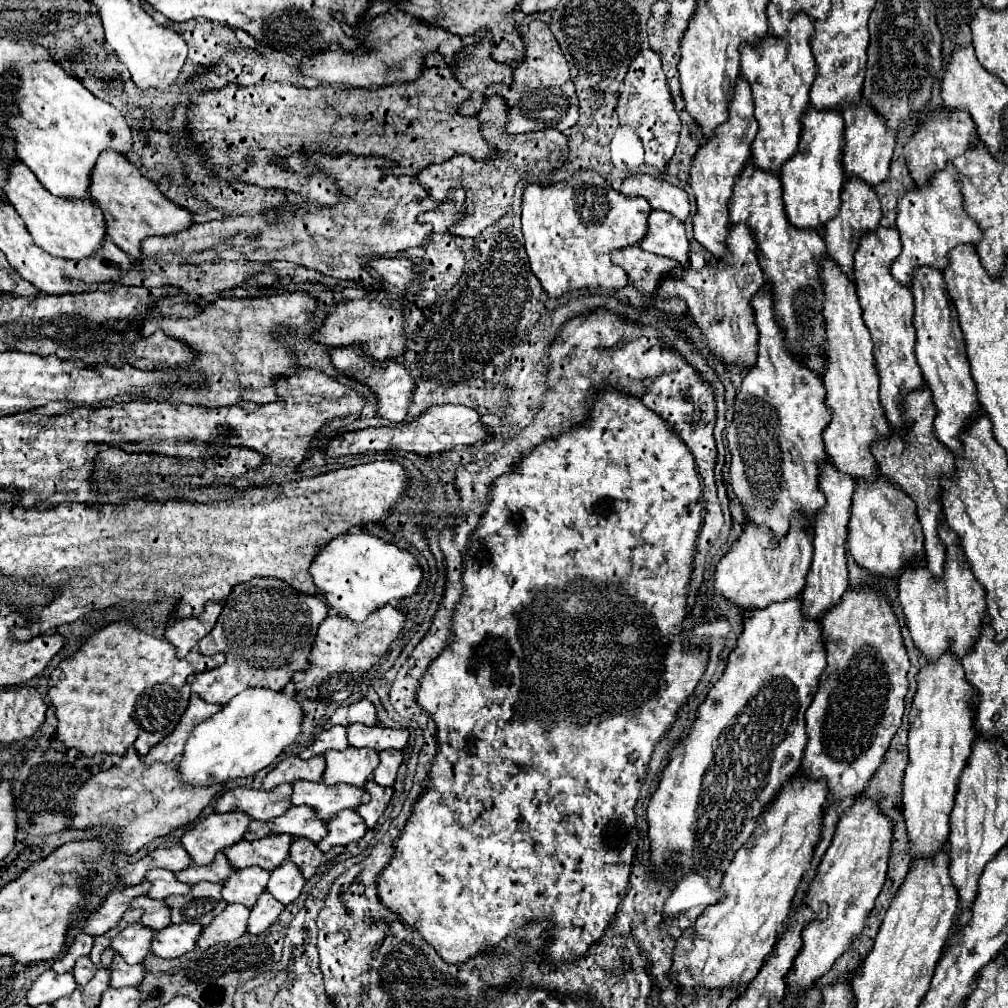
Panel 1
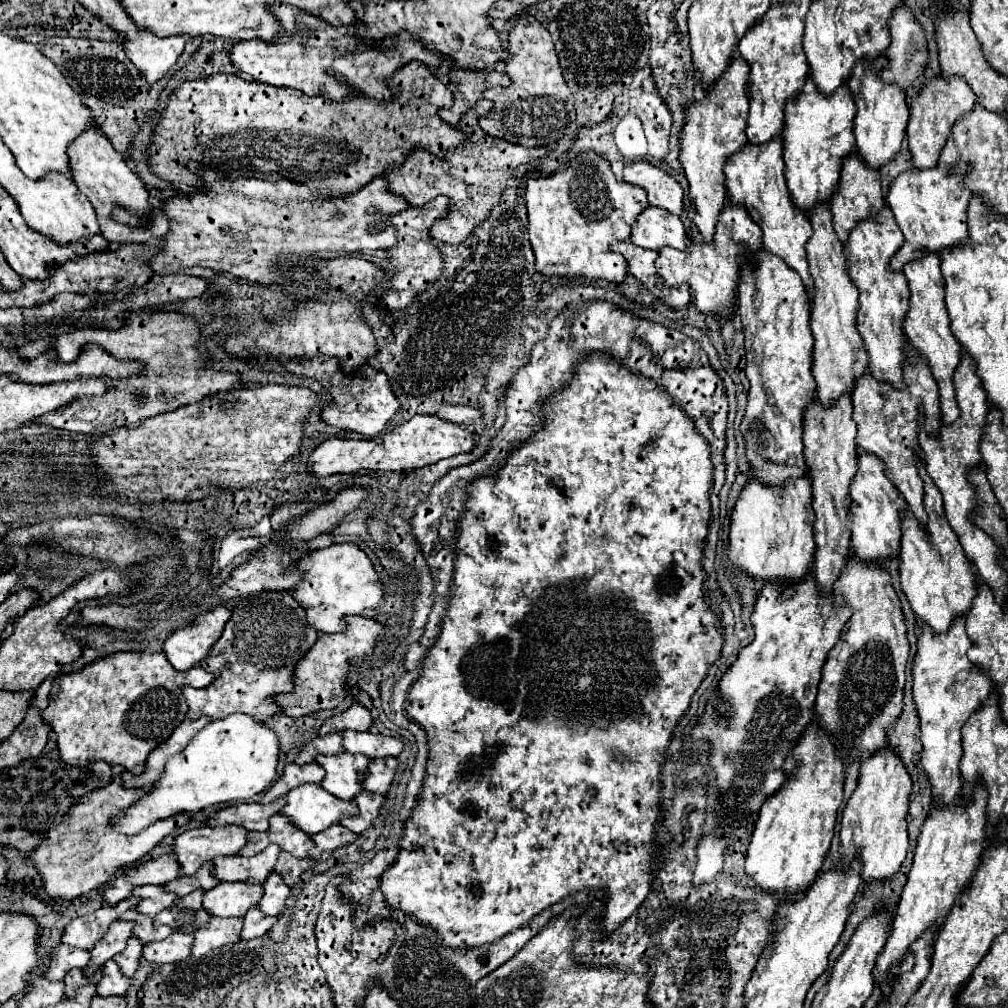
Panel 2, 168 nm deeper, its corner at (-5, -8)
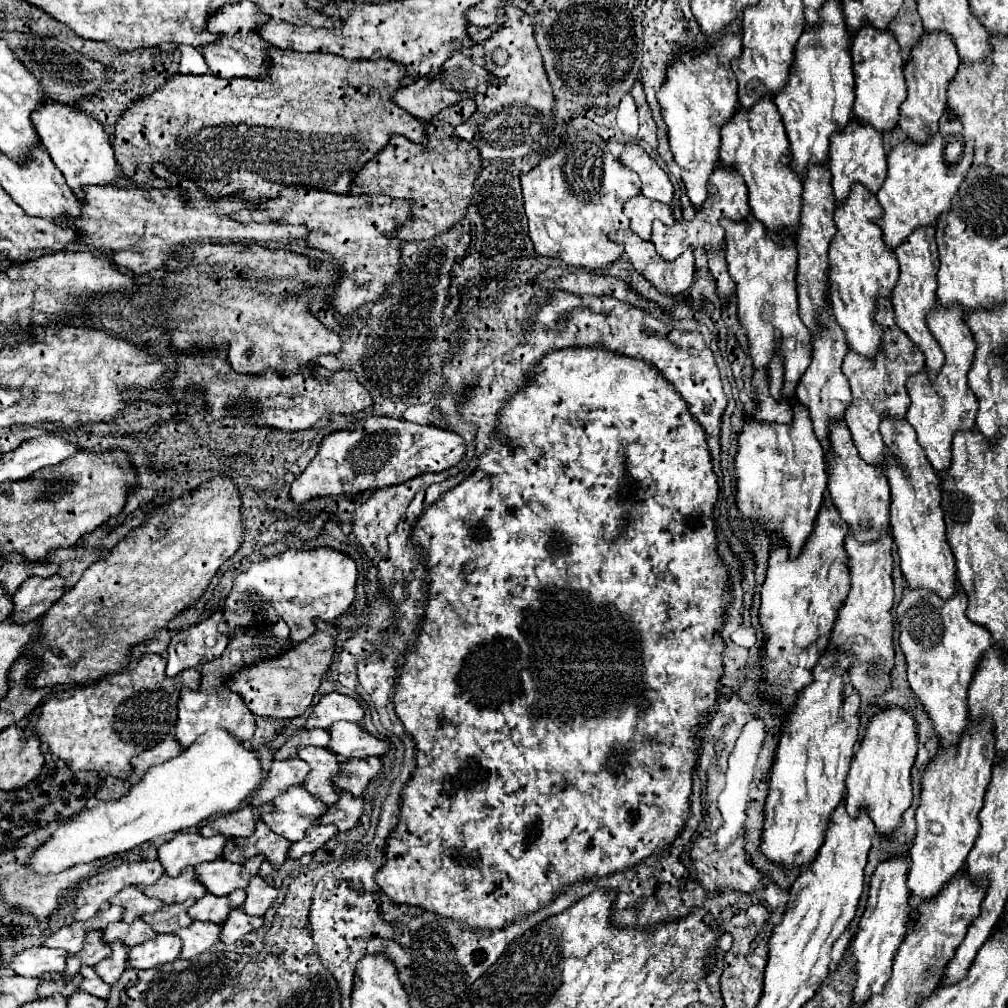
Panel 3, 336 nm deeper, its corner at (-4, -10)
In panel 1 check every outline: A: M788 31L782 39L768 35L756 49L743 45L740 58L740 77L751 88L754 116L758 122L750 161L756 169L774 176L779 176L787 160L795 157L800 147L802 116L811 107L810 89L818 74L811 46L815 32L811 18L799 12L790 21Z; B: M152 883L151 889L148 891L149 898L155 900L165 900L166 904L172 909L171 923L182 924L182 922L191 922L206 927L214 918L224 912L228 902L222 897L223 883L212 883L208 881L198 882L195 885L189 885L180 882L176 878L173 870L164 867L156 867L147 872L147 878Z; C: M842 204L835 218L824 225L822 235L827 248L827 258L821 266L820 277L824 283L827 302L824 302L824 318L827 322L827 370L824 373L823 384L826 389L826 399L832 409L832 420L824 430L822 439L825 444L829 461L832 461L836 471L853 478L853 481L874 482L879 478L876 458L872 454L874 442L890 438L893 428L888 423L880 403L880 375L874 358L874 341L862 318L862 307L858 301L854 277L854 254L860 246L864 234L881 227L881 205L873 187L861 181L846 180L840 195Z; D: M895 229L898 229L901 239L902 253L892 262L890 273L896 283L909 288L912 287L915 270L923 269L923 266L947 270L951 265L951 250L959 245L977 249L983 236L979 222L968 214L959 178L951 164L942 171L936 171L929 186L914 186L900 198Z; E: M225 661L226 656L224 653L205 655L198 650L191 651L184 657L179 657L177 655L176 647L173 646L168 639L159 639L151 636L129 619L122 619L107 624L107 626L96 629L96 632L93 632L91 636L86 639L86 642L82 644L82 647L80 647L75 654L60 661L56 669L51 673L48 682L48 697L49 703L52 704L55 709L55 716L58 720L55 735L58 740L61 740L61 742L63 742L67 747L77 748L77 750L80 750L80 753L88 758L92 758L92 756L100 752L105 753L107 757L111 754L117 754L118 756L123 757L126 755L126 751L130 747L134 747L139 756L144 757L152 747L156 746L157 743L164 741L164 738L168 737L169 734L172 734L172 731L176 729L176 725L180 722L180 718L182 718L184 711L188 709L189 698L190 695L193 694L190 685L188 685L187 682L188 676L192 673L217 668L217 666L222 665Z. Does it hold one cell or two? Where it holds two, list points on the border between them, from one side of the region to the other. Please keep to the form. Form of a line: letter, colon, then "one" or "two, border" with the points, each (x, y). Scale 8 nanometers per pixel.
A: one
B: two, border (191, 885), (186, 893), (174, 893), (164, 899)
C: two, border (827, 257), (848, 278), (854, 281)
D: one
E: one

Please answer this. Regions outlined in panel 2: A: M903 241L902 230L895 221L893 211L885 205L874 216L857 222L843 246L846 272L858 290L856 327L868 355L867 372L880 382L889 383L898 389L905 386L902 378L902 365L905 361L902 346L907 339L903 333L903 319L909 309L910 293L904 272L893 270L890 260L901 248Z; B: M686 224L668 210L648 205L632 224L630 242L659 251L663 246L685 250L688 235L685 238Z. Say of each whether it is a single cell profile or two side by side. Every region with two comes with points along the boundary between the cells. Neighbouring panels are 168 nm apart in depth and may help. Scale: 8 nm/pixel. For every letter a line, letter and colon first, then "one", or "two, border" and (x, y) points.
A: one
B: one

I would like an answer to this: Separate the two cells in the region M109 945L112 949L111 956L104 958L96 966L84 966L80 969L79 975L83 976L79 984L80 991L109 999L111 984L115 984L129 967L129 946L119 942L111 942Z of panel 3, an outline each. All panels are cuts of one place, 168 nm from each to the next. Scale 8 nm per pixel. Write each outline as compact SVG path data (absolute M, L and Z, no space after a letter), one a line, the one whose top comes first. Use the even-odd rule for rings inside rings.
M111 942L109 945L112 949L111 956L101 960L100 963L93 966L93 968L101 980L104 980L104 983L111 985L115 984L123 972L126 971L126 968L129 967L129 946L119 942Z
M84 966L80 969L79 975L83 976L81 984L79 984L80 991L87 992L98 998L109 999L111 993L111 985L104 983L100 976L96 974L93 966Z

